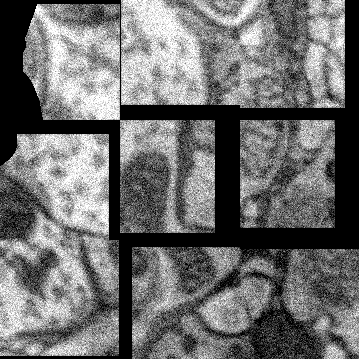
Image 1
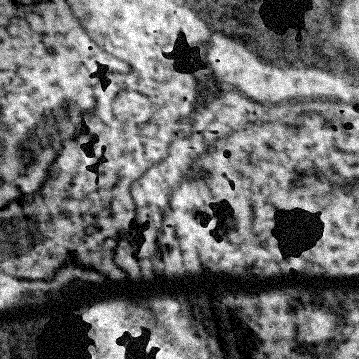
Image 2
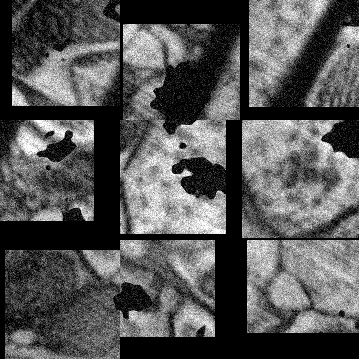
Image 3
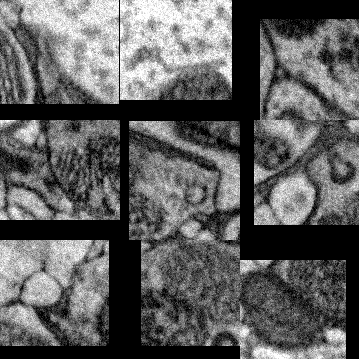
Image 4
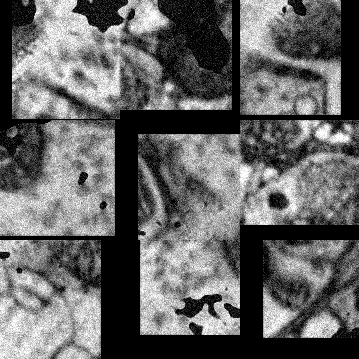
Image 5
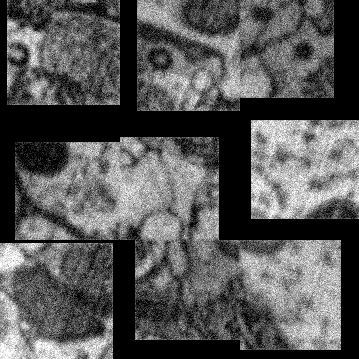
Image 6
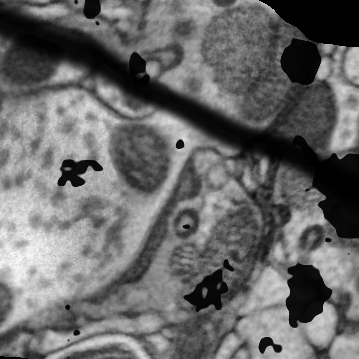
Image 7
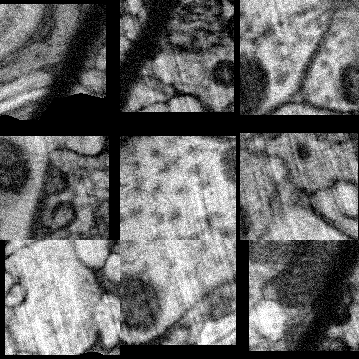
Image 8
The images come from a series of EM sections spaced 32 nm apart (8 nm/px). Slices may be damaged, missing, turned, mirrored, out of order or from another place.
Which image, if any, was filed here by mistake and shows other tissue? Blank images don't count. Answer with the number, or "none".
2

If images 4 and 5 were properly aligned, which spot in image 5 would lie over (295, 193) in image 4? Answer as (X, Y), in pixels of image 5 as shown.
(323, 329)

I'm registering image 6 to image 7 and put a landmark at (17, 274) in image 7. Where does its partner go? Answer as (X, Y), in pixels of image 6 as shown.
(295, 257)

